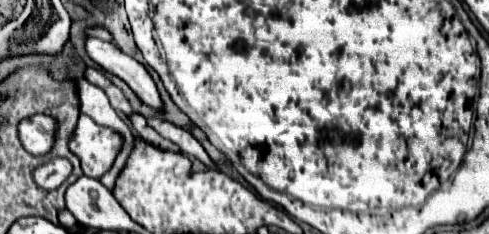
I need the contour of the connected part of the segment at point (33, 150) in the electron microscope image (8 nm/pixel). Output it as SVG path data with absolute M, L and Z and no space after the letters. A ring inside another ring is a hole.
M36 114L28 120L22 120L18 126L20 140L24 148L30 154L46 154L52 148L54 132L56 132L56 120L44 114Z

